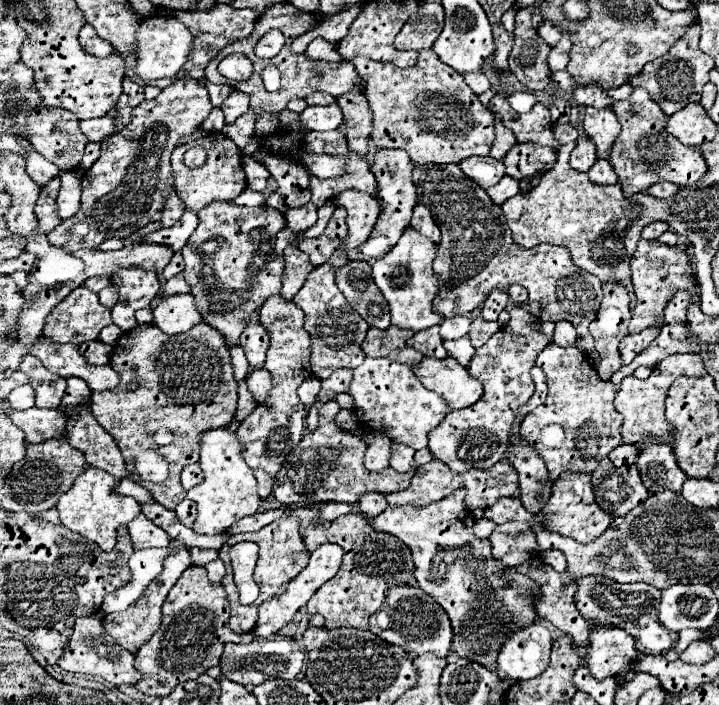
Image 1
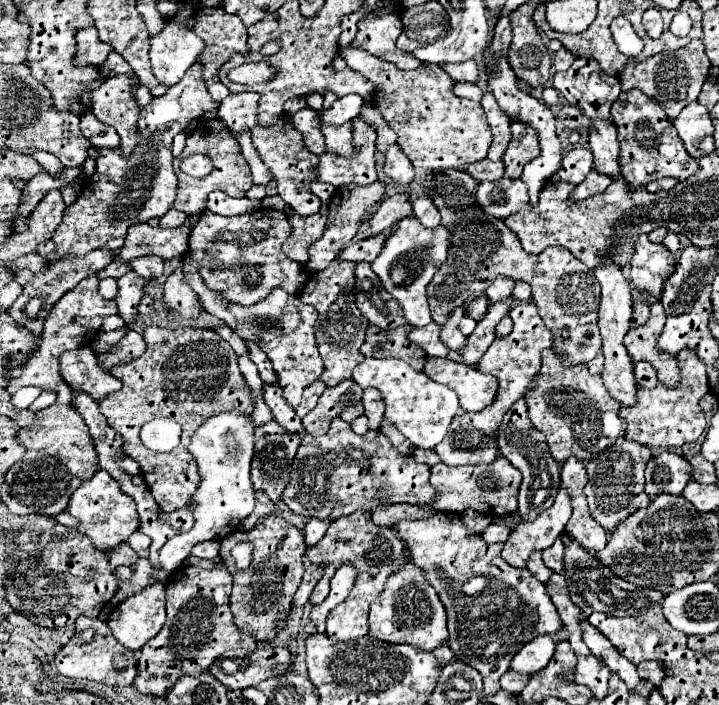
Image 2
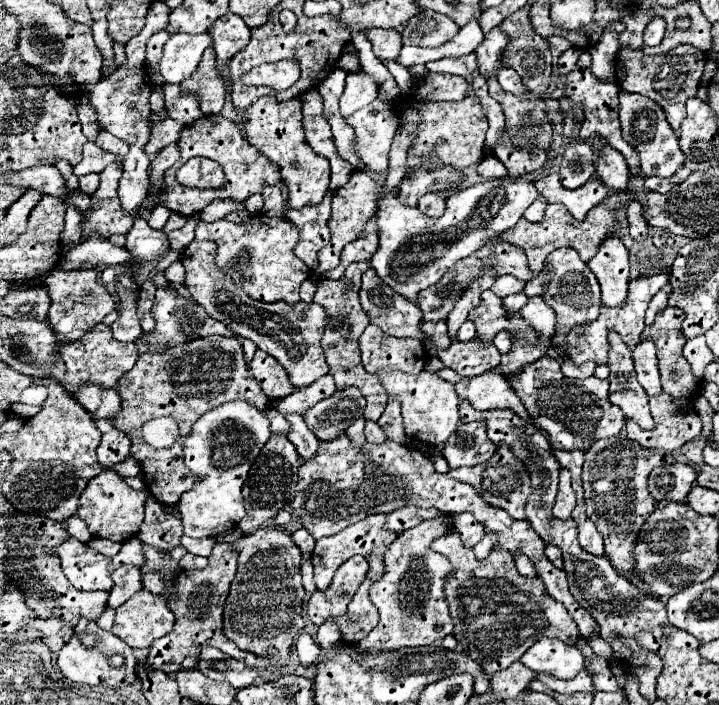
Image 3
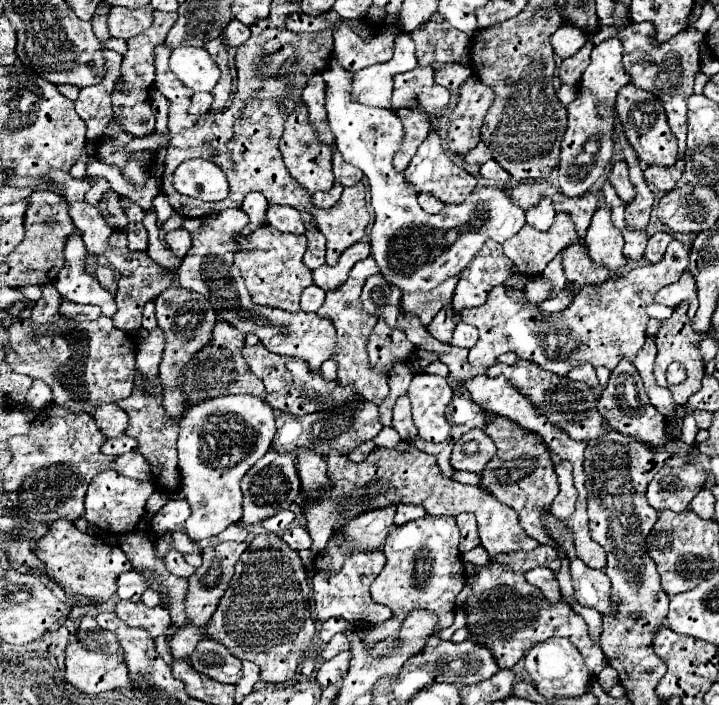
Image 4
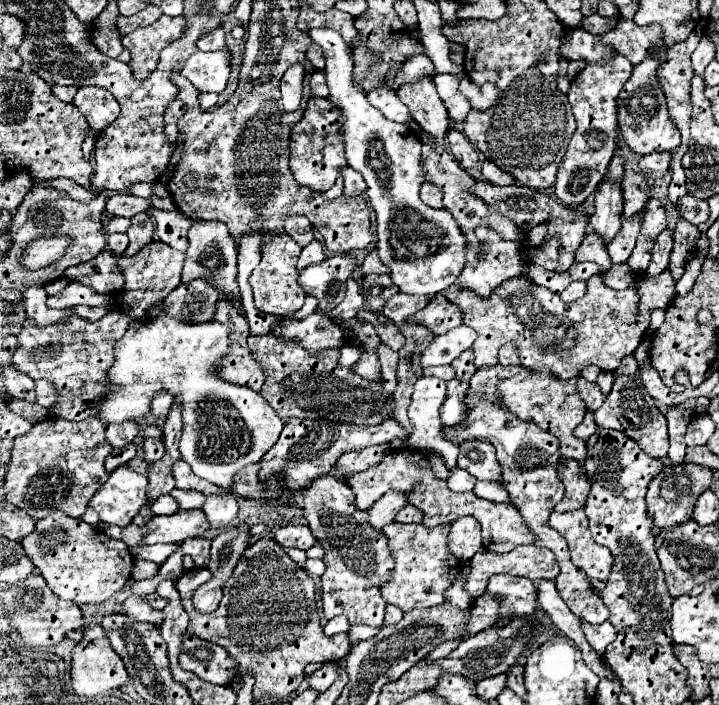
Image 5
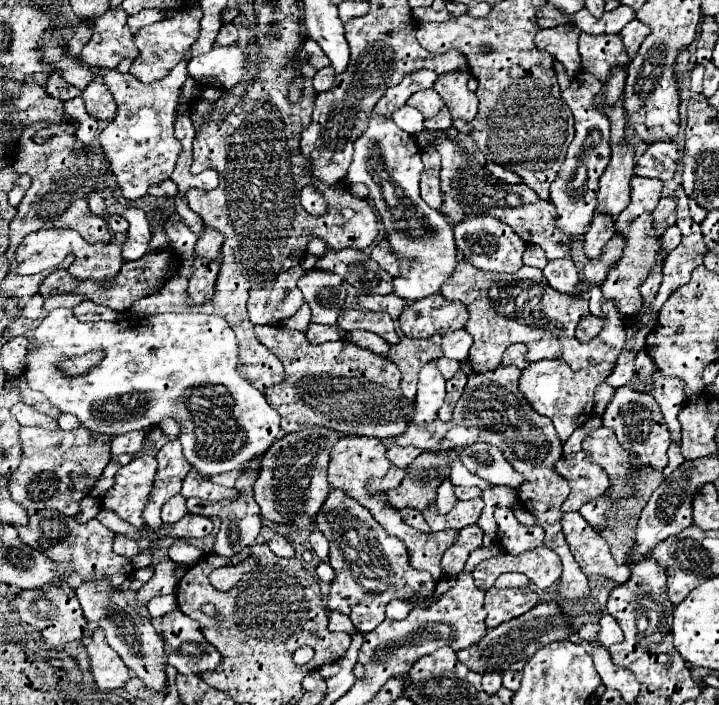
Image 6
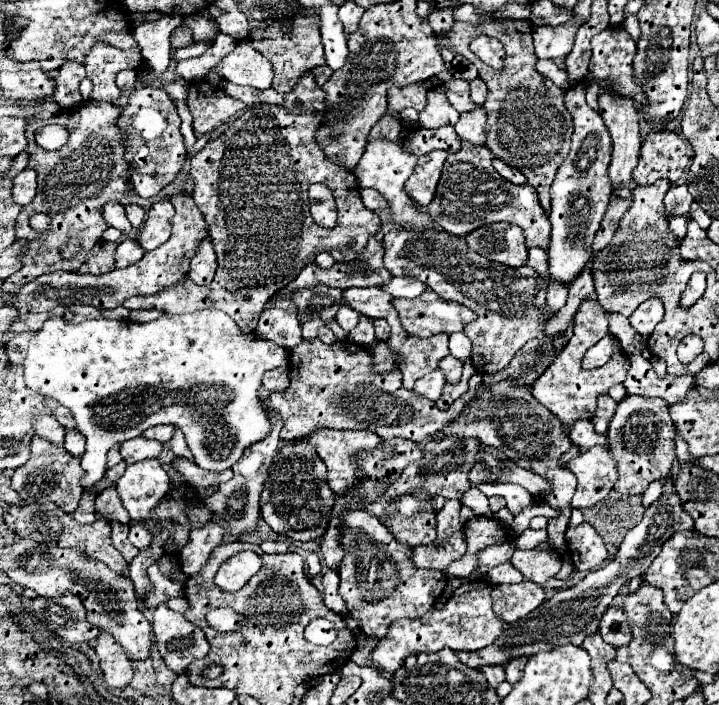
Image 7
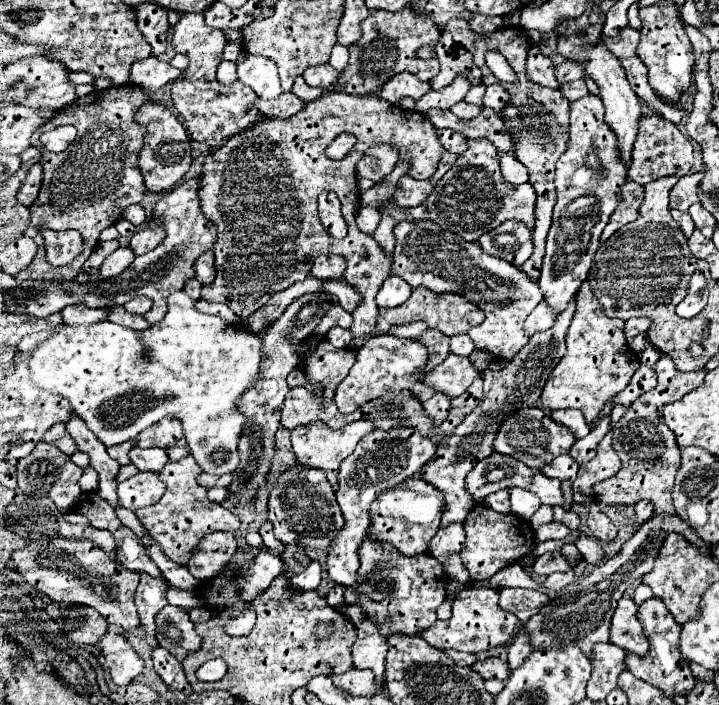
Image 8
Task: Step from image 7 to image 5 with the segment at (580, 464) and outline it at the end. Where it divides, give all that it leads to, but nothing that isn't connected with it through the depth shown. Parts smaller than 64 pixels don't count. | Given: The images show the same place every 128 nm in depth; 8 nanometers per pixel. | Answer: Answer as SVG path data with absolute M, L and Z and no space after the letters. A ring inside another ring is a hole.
M562 458L558 462L558 474L566 486L566 494L564 494L562 502L556 504L554 510L556 512L568 512L568 510L584 508L586 496L590 492L590 480L588 480L586 472L580 468L578 460Z

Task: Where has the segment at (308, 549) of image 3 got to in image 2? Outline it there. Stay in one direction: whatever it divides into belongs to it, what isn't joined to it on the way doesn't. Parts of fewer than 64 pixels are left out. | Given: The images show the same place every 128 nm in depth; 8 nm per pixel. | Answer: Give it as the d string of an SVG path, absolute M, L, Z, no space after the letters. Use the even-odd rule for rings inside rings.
M308 520L306 528L304 528L304 540L306 546L312 548L314 544L318 544L318 540L326 534L326 528L330 526L328 520Z

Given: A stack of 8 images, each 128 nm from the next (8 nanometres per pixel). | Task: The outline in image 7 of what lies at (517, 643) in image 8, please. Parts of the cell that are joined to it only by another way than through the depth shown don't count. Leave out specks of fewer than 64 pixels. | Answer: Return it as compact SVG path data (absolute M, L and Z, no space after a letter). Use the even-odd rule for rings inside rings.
M520 656L520 658L514 658L514 660L510 660L508 664L504 664L506 680L508 680L510 684L516 684L516 682L522 678L522 672L524 672L524 666L526 666L526 660L528 660L528 658Z

